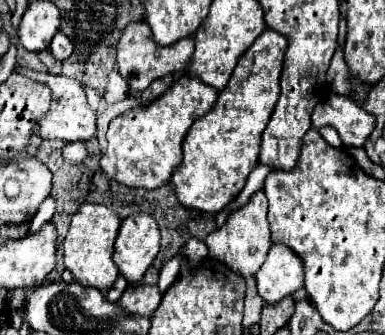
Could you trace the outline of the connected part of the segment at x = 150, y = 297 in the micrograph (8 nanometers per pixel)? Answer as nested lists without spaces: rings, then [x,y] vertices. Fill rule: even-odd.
[[[139,285],[139,287],[129,287],[125,295],[119,299],[119,305],[129,313],[151,317],[153,311],[159,307],[161,297],[163,295],[157,285]]]

